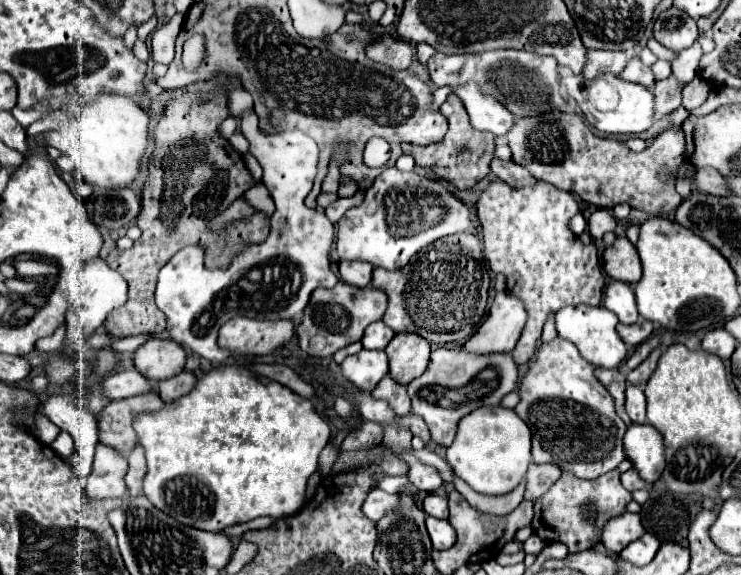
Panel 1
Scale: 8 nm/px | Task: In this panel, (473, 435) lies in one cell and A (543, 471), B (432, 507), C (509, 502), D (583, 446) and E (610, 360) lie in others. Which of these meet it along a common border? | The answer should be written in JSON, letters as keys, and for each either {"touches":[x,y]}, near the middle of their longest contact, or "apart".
{"A":{"touches":[527,470]},"B":"apart","C":{"touches":[486,494]},"D":{"touches":[529,429]},"E":"apart"}

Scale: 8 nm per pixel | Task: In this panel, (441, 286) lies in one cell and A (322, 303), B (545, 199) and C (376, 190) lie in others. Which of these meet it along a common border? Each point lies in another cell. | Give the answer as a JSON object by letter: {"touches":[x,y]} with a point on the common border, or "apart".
{"A":{"touches":[386,296]},"B":{"touches":[483,254]},"C":{"touches":[420,250]}}

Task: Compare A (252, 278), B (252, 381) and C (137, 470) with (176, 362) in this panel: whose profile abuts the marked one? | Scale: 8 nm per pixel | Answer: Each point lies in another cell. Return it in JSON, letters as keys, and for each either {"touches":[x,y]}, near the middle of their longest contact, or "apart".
{"A":{"touches":[179,344]},"B":"apart","C":"apart"}

